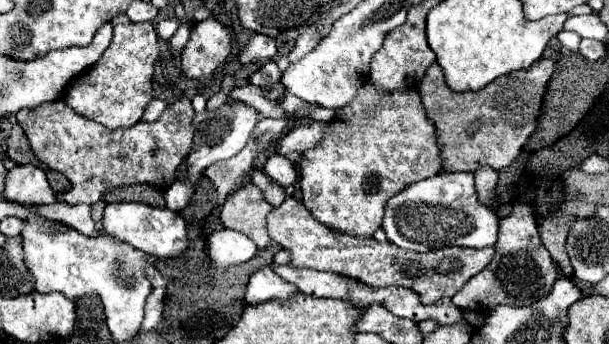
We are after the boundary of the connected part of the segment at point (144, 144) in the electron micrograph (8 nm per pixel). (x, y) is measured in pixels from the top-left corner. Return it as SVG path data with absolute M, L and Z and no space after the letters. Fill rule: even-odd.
M181 98L181 100L175 100L173 104L169 104L163 110L161 118L155 122L141 120L141 122L133 124L131 128L117 128L117 130L107 130L105 126L79 116L63 100L45 102L37 108L23 108L17 112L17 122L25 130L35 156L41 162L45 162L51 170L63 172L69 178L69 182L73 184L73 188L69 192L57 196L57 202L63 202L63 204L93 204L93 202L101 200L103 192L111 186L151 184L159 190L167 190L167 186L171 186L171 182L177 180L177 168L181 166L183 158L187 158L191 144L193 144L195 128L191 126L191 118L193 118L193 108L191 108L189 98Z

